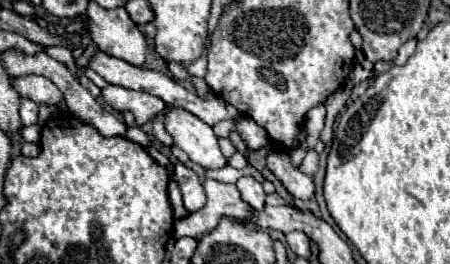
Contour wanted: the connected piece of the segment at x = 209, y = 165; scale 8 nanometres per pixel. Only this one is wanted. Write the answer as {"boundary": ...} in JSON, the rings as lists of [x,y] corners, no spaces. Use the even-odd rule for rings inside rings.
{"boundary":[[[174,107],[166,113],[166,131],[172,135],[174,145],[190,157],[190,161],[206,169],[222,169],[228,165],[212,127],[186,109]]]}

